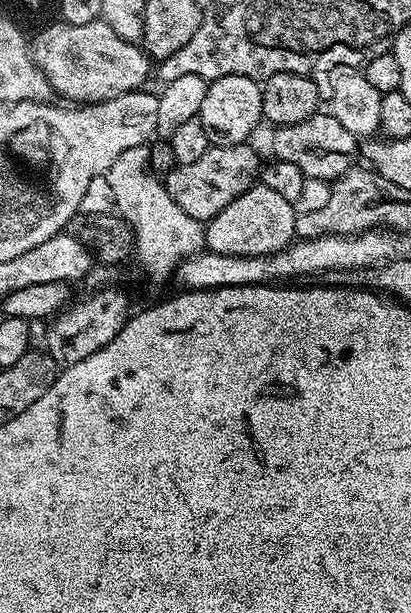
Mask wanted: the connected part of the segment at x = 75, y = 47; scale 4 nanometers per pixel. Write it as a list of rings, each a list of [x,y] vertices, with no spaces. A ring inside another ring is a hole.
[[[100,19],[82,25],[56,24],[47,26],[38,35],[37,42],[32,42],[31,52],[50,90],[59,87],[59,91],[63,91],[63,99],[66,95],[73,95],[73,103],[110,101],[124,93],[138,92],[144,86],[141,84],[151,77],[151,58],[144,48],[137,52],[137,57],[141,57],[137,65],[129,65],[129,69],[121,65],[121,73],[105,73],[105,77],[93,77],[93,61],[97,61],[97,57],[105,57],[105,53],[113,57],[113,45],[121,45],[123,39],[119,39],[119,35],[113,37],[115,31],[109,33],[111,27],[105,29],[107,23]],[[105,45],[109,45],[109,49],[105,49]],[[69,73],[77,73],[77,77],[69,77]],[[81,73],[89,73],[89,77],[81,77]]]

